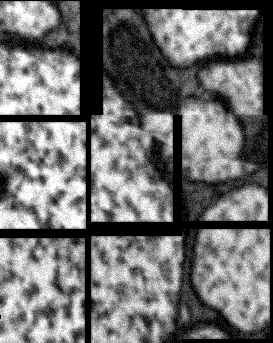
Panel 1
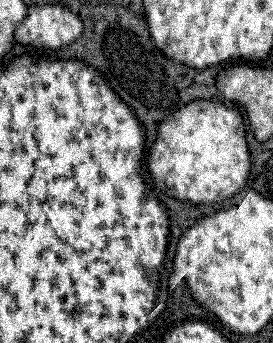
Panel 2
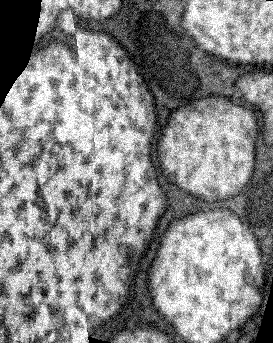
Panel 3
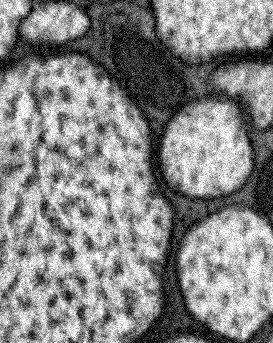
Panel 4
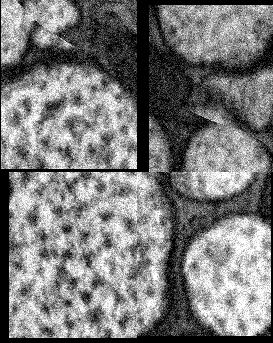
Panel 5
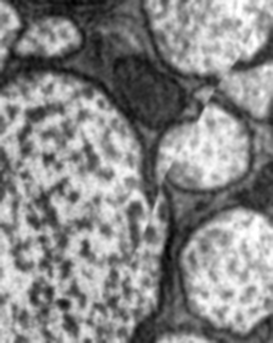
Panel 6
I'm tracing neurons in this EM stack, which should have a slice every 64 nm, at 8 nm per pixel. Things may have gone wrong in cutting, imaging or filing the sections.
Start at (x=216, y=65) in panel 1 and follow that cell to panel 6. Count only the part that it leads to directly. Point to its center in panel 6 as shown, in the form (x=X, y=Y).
(x=252, y=90)

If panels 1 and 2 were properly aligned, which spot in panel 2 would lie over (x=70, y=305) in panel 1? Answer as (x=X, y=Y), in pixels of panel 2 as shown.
(x=50, y=299)

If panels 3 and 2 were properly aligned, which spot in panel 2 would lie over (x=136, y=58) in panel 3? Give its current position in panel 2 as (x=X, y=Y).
(x=108, y=79)

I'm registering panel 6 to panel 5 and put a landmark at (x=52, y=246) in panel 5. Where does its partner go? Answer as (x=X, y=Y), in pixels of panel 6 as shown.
(x=29, y=255)

